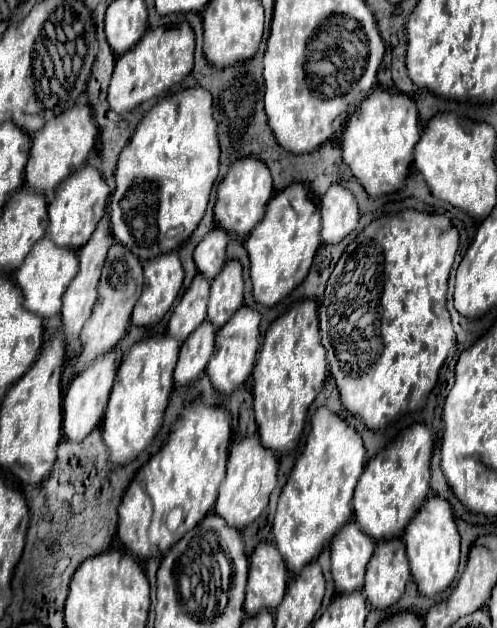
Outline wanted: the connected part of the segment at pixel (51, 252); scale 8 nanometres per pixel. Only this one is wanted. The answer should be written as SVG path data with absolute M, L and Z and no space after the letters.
M42 237L38 245L30 251L30 257L22 263L22 269L16 273L18 287L24 293L24 307L40 317L54 317L62 309L62 293L78 273L78 251L76 249L58 249L50 237Z

